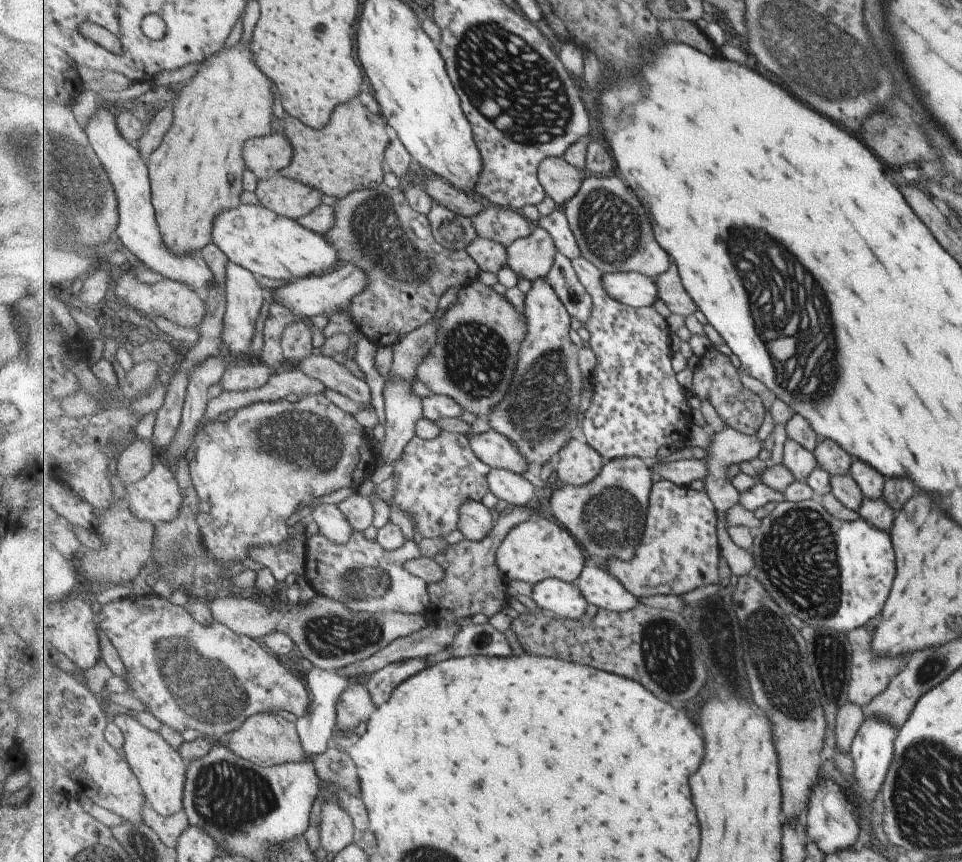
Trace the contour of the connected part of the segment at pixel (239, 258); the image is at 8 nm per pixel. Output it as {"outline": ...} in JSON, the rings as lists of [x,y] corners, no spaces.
{"outline":[[[240,205],[235,209],[224,209],[215,220],[212,231],[213,241],[227,256],[228,261],[239,264],[253,275],[260,275],[269,279],[299,279],[299,276],[323,276],[333,272],[341,262],[338,260],[335,248],[329,245],[325,236],[304,228],[299,220],[276,214],[262,205]]]}

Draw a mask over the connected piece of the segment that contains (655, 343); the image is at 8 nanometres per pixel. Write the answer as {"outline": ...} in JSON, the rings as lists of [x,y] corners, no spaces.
{"outline":[[[584,257],[574,259],[573,265],[579,281],[591,294],[594,310],[591,319],[585,324],[591,338],[590,348],[598,359],[591,388],[595,398],[584,414],[582,430],[588,443],[605,462],[621,458],[638,457],[645,462],[653,462],[659,448],[669,444],[677,444],[689,439],[689,432],[693,426],[691,406],[685,396],[685,390],[677,382],[677,374],[671,364],[671,332],[667,320],[655,308],[642,307],[635,309],[617,300],[612,300],[602,286],[601,273],[597,266],[588,262]]]}

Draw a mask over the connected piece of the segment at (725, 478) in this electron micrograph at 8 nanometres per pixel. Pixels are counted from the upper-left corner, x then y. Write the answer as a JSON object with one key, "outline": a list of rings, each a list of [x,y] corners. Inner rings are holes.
{"outline":[[[725,426],[721,432],[713,434],[712,444],[705,450],[707,456],[703,459],[708,469],[708,474],[703,482],[705,492],[712,499],[712,502],[716,504],[718,518],[721,523],[725,521],[729,508],[733,508],[740,502],[741,493],[733,486],[733,482],[729,478],[729,468],[733,464],[739,465],[741,462],[758,458],[757,456],[760,456],[762,448],[762,441],[756,435],[745,435],[728,426]]]}

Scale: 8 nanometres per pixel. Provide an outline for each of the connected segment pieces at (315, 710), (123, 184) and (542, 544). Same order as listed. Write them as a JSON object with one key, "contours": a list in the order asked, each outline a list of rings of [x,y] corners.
{"contours":[[[[313,667],[306,676],[307,690],[311,691],[313,701],[310,702],[308,714],[299,717],[295,724],[297,726],[298,734],[305,744],[304,748],[308,755],[319,755],[325,753],[327,749],[327,742],[335,732],[337,727],[337,712],[336,705],[339,703],[341,694],[353,683],[367,683],[369,677],[358,677],[357,679],[347,679],[345,676],[338,674],[337,671],[325,671],[318,667]]],[[[105,108],[96,110],[89,120],[85,134],[90,139],[90,146],[97,152],[97,157],[101,158],[102,166],[108,172],[109,179],[117,192],[119,218],[117,236],[124,246],[142,262],[144,268],[150,268],[166,279],[184,282],[197,290],[212,289],[215,284],[214,275],[202,256],[195,256],[193,253],[175,255],[175,252],[164,244],[152,202],[147,163],[144,162],[137,146],[131,145],[119,133],[115,116]]],[[[536,517],[513,528],[496,553],[496,564],[505,579],[535,586],[553,578],[575,582],[584,573],[586,558],[583,548],[565,528],[560,528],[558,522]]]]}

